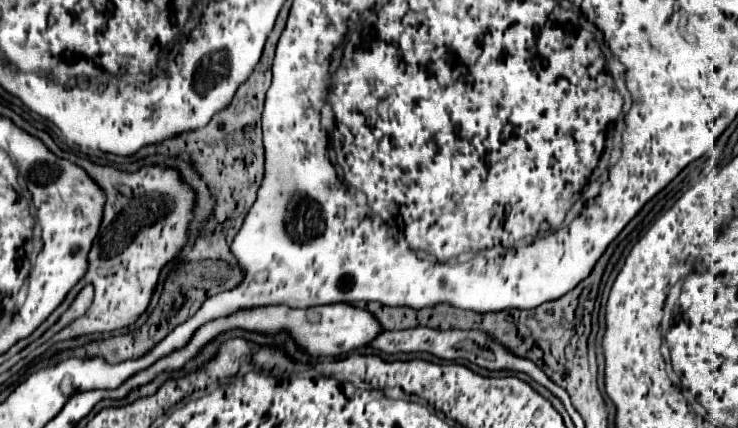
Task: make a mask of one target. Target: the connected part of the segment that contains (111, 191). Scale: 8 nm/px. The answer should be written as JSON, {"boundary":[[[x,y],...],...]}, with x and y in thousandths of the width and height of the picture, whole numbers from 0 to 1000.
{"boundary":[[[102,369],[107,388],[118,397],[118,407],[142,444],[145,477],[142,477],[142,509],[134,537],[134,551],[126,565],[126,579],[121,589],[121,636],[115,645],[115,659],[123,659],[129,668],[129,701],[121,729],[93,757],[83,776],[83,794],[107,790],[115,780],[137,780],[137,776],[153,776],[176,764],[188,748],[188,738],[198,727],[205,706],[205,692],[210,682],[210,668],[215,659],[218,626],[237,607],[248,575],[253,570],[253,533],[262,514],[262,486],[264,486],[264,444],[259,444],[243,397],[229,388],[194,388],[183,402],[164,402],[150,388],[134,388],[115,369]]]}

